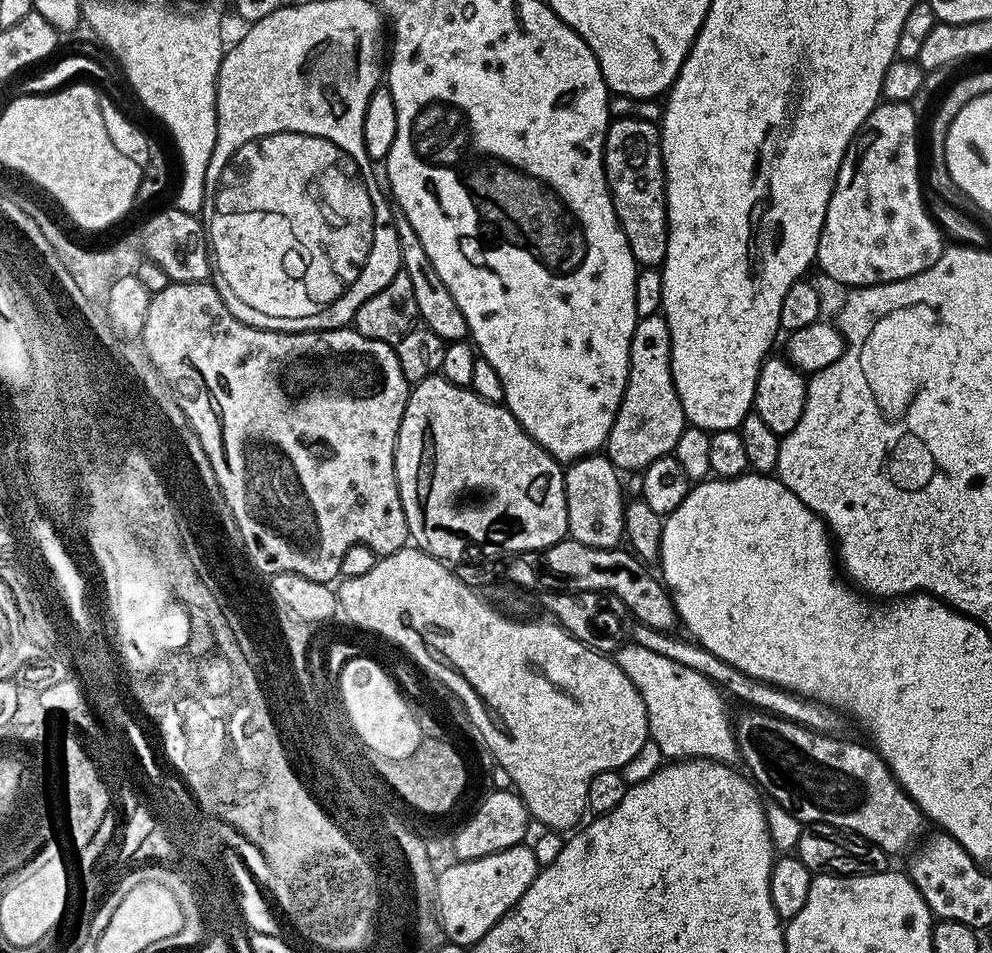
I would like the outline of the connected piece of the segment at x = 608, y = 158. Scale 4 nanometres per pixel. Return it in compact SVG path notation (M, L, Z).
M635 114L630 116L621 116L613 119L608 126L608 133L604 139L604 173L608 176L608 191L612 193L612 205L616 211L618 222L630 242L630 250L634 254L637 265L645 268L655 268L663 265L666 254L668 253L668 184L664 181L664 146L662 143L662 132L653 121L643 120Z

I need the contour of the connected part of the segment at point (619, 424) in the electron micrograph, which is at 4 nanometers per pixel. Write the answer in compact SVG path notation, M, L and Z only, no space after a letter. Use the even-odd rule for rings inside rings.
M663 315L641 316L636 321L636 329L628 351L628 381L624 387L624 397L620 400L620 409L616 412L616 421L608 431L606 456L617 469L638 468L644 470L656 459L669 455L675 449L679 436L686 427L684 411L672 381L672 343L668 322Z

